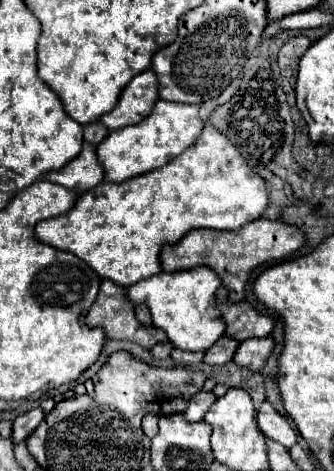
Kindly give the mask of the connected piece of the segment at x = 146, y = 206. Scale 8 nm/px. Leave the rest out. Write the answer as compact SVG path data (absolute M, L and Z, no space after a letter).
M207 124L193 148L187 148L179 158L173 158L167 166L153 172L129 178L121 184L103 182L93 190L79 196L73 210L63 216L55 216L37 224L37 238L53 248L71 252L85 260L101 278L109 278L119 286L133 286L139 280L159 274L161 250L165 244L173 246L189 230L215 228L215 230L239 230L243 224L257 220L269 206L269 194L265 180L247 164L225 134L213 124Z

